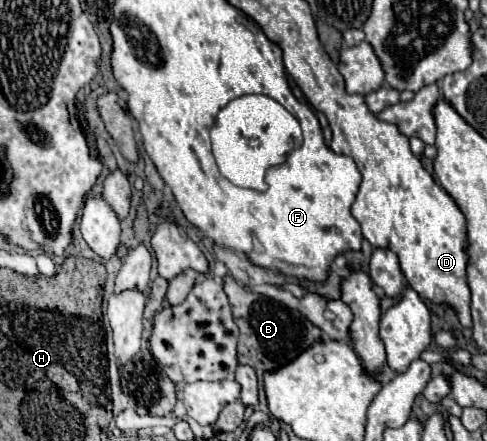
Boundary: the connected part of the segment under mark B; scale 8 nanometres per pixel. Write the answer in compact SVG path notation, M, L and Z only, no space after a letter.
M231 275L223 277L223 289L233 307L233 319L241 331L239 345L237 345L239 363L255 369L255 373L259 377L259 387L263 387L263 371L285 365L289 359L293 359L295 355L305 351L305 347L309 347L321 339L321 329L317 325L313 325L297 309L285 307L279 301L265 299L261 295L247 291Z

